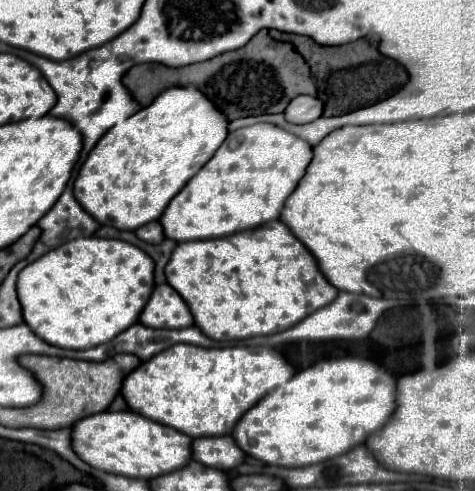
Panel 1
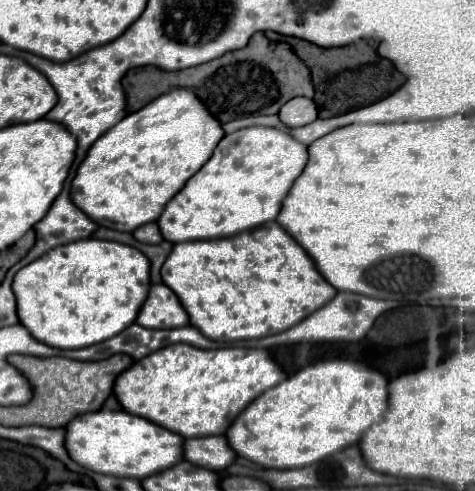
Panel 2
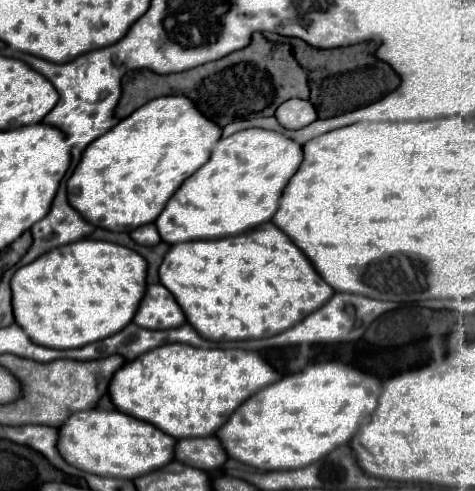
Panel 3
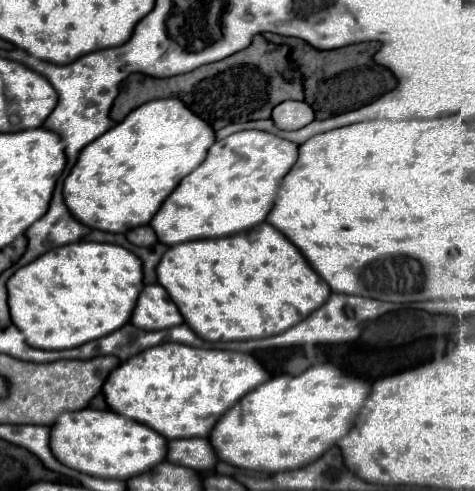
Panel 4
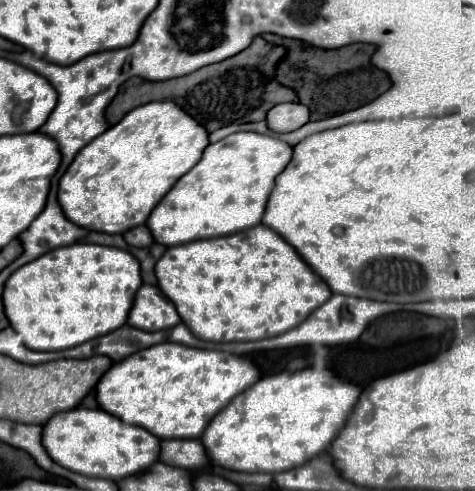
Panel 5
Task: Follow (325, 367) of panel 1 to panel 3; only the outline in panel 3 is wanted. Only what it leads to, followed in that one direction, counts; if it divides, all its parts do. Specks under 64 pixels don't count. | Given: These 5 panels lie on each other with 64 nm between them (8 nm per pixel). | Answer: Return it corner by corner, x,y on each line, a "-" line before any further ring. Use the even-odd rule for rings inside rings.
318,362
318,364
310,364
306,366
302,372
298,374
290,374
290,376
284,376
282,380
278,380
276,384
270,384
268,388
262,388
260,392
256,392
256,396
252,396
252,400
246,400
234,414
232,418
228,418
228,424
216,434
220,438
220,442
224,444
224,450
228,452
230,458
236,458
240,462
246,462
254,468
260,468
260,470
292,470
292,468
304,468
312,462
316,462
318,458
324,458
328,456
334,448
338,446
344,446
348,444
356,432
368,422
368,416
372,416
372,412
376,410
376,404
378,404
378,396
380,396
380,380
372,374
366,374
366,372
360,372
358,368
350,366
350,364
344,364
344,362

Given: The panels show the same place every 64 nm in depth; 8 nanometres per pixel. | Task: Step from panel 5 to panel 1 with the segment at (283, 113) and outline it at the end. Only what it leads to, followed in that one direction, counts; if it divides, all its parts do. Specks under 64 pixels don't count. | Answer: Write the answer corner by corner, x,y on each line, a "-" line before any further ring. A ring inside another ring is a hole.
296,96
288,104
284,116
292,124
306,124
306,122
312,122
312,120
320,118
322,112
324,112
324,104
318,98
314,98
314,96

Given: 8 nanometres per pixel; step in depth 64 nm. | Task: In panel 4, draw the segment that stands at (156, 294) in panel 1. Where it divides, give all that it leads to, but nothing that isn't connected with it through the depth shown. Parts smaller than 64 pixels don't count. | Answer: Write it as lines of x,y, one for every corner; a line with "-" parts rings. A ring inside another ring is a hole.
150,284
144,286
130,322
142,330
164,330
178,326
184,320
168,292
164,292
160,284

